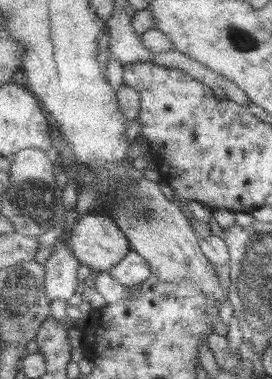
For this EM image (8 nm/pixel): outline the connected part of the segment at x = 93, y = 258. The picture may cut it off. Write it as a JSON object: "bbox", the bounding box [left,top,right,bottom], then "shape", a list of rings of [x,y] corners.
{"bbox":[67,212,133,271],"shape":[[[98,212],[83,215],[67,241],[82,264],[92,270],[110,271],[133,250],[131,240],[112,216]]]}

